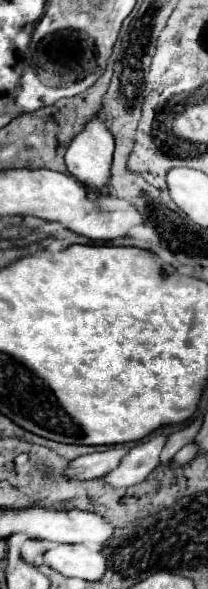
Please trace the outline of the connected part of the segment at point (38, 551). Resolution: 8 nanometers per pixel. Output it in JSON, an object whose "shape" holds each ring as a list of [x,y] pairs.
{"shape":[[[29,539],[29,541],[25,541],[25,543],[21,545],[19,555],[21,555],[23,561],[37,565],[37,557],[41,557],[41,555],[45,553],[45,549],[47,549],[47,545],[43,545],[41,541],[37,541],[37,539]]]}

